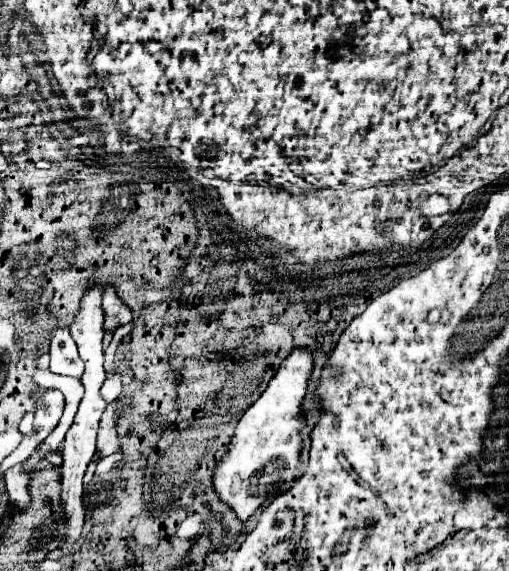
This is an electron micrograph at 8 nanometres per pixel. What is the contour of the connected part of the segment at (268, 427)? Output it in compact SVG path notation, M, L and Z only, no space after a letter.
M293 350L291 356L279 366L277 374L271 378L265 392L257 398L255 404L247 408L241 416L227 452L217 460L213 468L213 490L223 504L227 504L241 522L247 518L271 496L275 496L283 482L295 478L301 452L299 430L305 422L299 420L301 400L305 396L307 378L313 368L313 358L309 350Z

